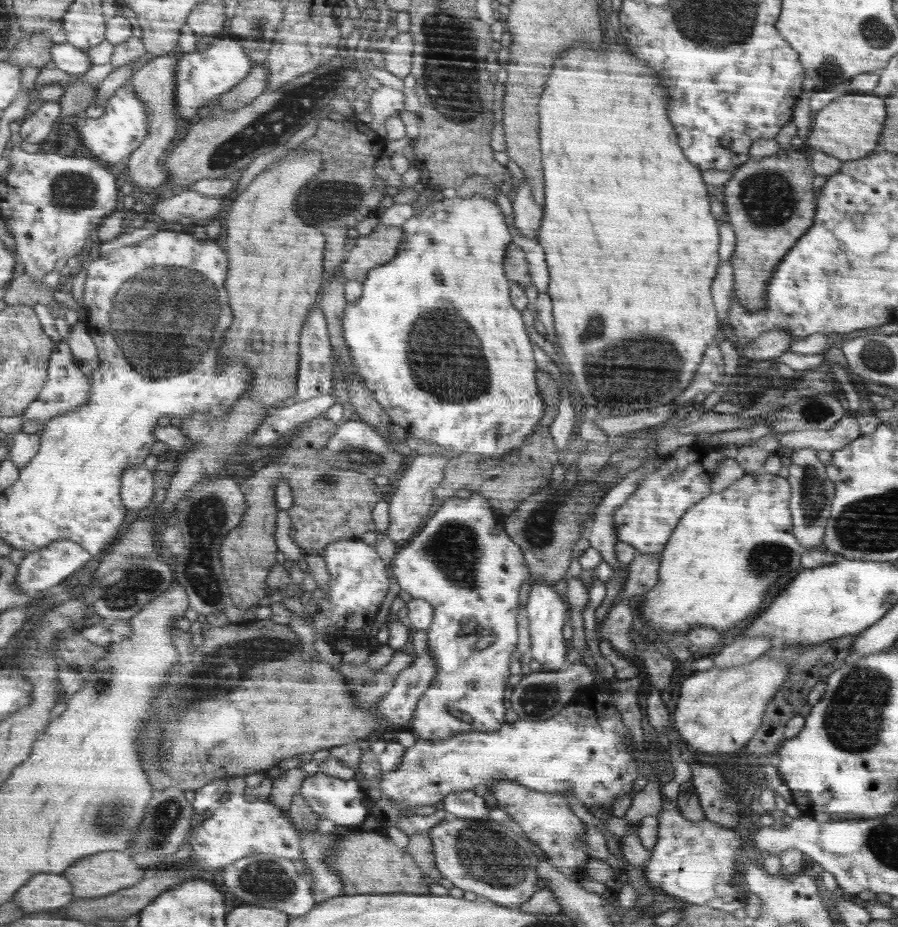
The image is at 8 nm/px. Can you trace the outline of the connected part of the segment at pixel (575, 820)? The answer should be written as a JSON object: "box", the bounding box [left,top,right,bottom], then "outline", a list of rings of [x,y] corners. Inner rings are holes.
{"box":[491,780,592,878],"outline":[[[514,780],[495,782],[495,784],[491,786],[491,791],[494,793],[497,808],[506,812],[509,820],[517,824],[518,831],[524,834],[534,846],[538,846],[538,848],[544,852],[545,860],[550,866],[556,866],[556,870],[558,870],[560,874],[578,878],[574,875],[574,870],[580,868],[580,866],[584,866],[584,864],[592,864],[592,855],[588,853],[590,849],[588,849],[588,843],[586,843],[589,826],[588,824],[582,823],[581,819],[572,813],[570,803],[566,801],[564,796],[559,793],[538,792],[527,788],[527,786],[521,786]]]}

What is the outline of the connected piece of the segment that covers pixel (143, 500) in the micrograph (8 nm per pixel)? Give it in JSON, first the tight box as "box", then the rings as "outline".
{"box":[122,464,156,515],"outline":[[[144,464],[128,468],[123,476],[122,492],[124,502],[132,513],[136,515],[142,512],[156,496],[154,472],[148,470]]]}

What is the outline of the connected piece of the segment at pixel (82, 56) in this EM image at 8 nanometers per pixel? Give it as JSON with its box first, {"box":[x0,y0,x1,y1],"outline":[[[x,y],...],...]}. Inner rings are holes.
{"box":[52,41,94,79],"outline":[[[70,41],[54,44],[52,55],[54,55],[57,68],[66,71],[75,79],[82,79],[83,75],[94,66],[94,61],[88,51],[74,46]]]}

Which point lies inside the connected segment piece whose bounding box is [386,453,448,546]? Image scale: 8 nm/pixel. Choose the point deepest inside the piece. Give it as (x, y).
(412, 497)

